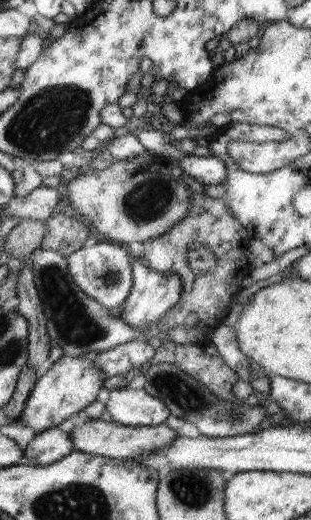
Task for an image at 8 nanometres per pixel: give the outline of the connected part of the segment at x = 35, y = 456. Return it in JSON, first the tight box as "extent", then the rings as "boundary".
{"extent":[24,427,73,465],"boundary":[[[53,427],[36,434],[31,442],[24,448],[24,456],[29,459],[28,464],[45,465],[53,464],[57,460],[61,460],[73,451],[73,443],[69,432],[63,432],[59,427]]]}

